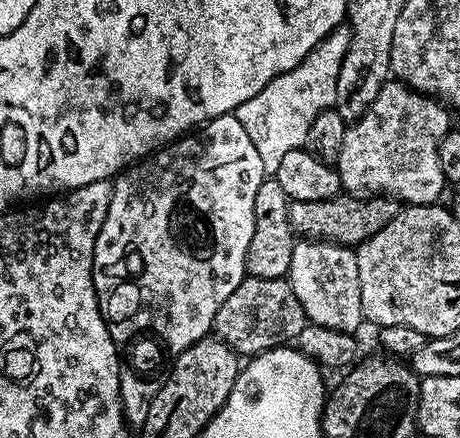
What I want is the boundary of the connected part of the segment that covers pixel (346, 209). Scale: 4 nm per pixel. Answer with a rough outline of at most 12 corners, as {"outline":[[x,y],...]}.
{"outline":[[390,195],[292,200],[294,236],[356,245],[402,209]]}

